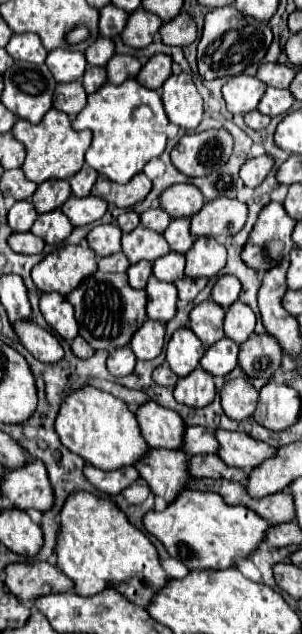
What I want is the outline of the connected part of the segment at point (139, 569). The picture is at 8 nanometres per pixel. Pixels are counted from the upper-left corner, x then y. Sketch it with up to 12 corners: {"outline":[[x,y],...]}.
{"outline":[[72,492],[54,548],[74,592],[134,578],[146,608],[168,580],[112,500]]}

